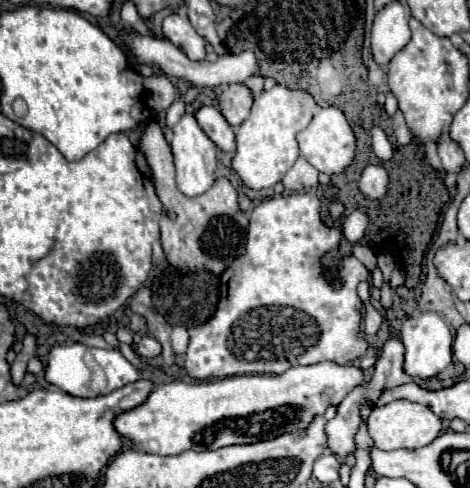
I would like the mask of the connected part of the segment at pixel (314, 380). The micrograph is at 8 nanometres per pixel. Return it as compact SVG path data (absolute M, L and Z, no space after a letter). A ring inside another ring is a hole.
M321 361L307 367L291 367L283 375L239 375L219 381L201 381L201 383L183 383L171 381L157 385L149 397L115 417L113 425L123 439L131 439L135 449L155 455L177 455L185 449L205 451L219 449L225 445L243 445L253 441L263 441L287 433L289 429L305 429L315 415L323 415L329 403L339 405L345 395L363 381L363 371L351 365L333 365L333 361Z

